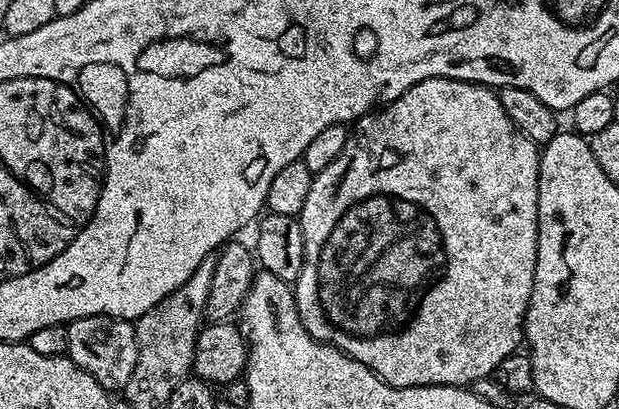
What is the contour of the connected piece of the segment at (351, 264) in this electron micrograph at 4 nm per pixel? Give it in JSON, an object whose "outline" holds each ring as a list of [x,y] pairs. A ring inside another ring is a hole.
{"outline":[[[436,77],[412,85],[412,89],[408,89],[400,97],[396,97],[396,101],[379,106],[377,109],[369,111],[368,114],[360,116],[349,128],[349,133],[350,136],[344,149],[340,149],[340,157],[336,157],[336,161],[332,161],[332,165],[328,165],[328,169],[314,175],[312,189],[308,189],[308,198],[304,201],[304,209],[300,216],[303,233],[303,267],[300,269],[298,279],[292,283],[300,321],[308,328],[313,339],[318,340],[319,343],[331,343],[332,346],[338,347],[344,354],[360,361],[360,365],[368,365],[368,369],[375,371],[384,382],[390,383],[394,387],[465,387],[474,384],[477,379],[493,376],[496,365],[500,365],[500,361],[504,361],[504,357],[515,354],[521,348],[518,346],[523,346],[524,343],[526,310],[532,297],[532,285],[536,273],[536,253],[538,252],[539,144],[524,137],[524,133],[520,133],[520,129],[516,129],[516,125],[512,125],[508,113],[504,113],[504,105],[500,105],[495,88],[485,87],[482,83],[469,83],[444,77]]]}

